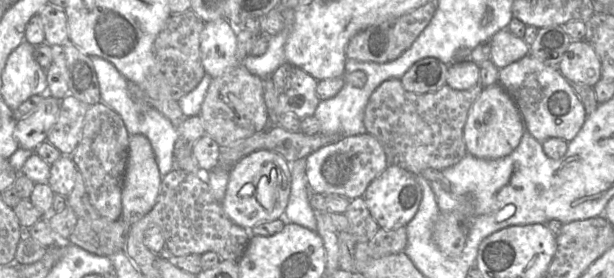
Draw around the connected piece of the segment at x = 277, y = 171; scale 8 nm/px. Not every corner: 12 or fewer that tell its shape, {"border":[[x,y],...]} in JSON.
{"border":[[259,149],[229,169],[221,205],[251,231],[282,218],[290,162]]}

